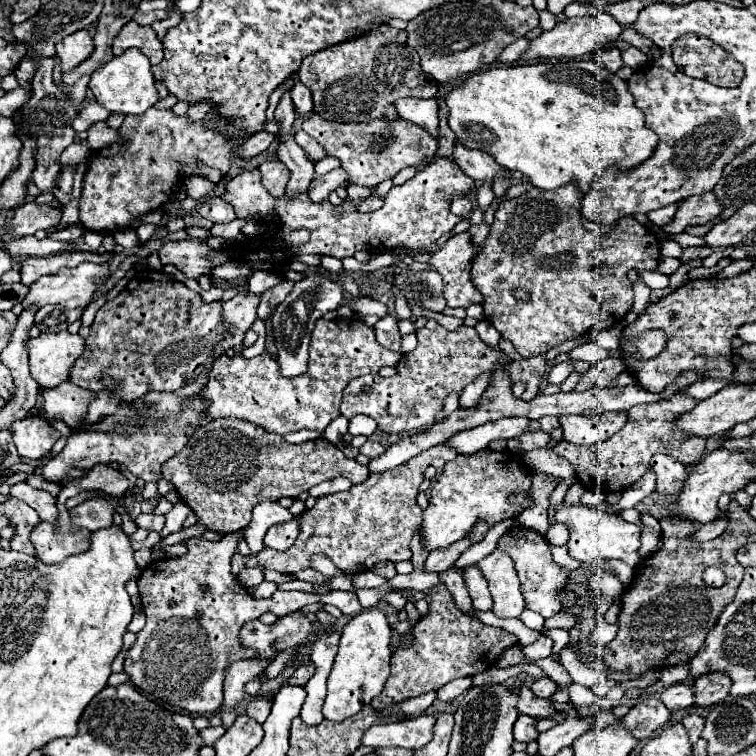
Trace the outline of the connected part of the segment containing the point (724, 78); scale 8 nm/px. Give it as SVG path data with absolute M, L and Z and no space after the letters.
M683 34L673 42L673 62L687 76L707 80L721 88L735 88L743 80L743 66L735 58L731 58L731 54L727 54L721 46L697 34Z

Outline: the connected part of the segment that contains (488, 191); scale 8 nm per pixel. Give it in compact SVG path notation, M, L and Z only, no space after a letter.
M487 182L487 184L481 184L479 190L477 190L477 204L479 204L483 210L487 210L489 204L493 202L493 198L495 198L495 194L493 194L491 184L489 184L489 182Z

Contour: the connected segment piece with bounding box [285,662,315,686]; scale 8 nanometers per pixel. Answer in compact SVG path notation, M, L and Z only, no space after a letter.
M307 662L303 666L299 666L293 676L289 676L289 680L285 684L299 684L299 686L305 686L305 682L315 674L315 664L313 662Z

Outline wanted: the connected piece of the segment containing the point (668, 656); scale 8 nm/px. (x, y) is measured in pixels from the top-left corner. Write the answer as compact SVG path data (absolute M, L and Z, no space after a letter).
M659 550L651 558L645 558L635 568L635 578L621 598L621 612L617 618L619 632L611 644L613 652L611 646L599 652L607 668L643 674L649 668L687 664L701 648L705 634L715 626L723 608L733 600L743 580L741 564L725 562L719 568L723 568L727 582L723 588L709 588L701 578L705 570L701 556L665 556Z

